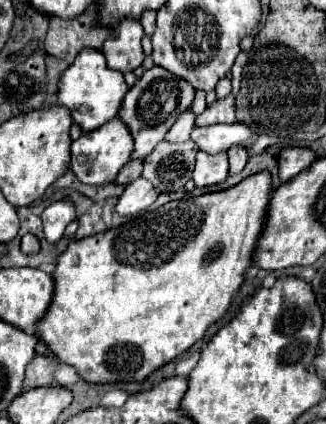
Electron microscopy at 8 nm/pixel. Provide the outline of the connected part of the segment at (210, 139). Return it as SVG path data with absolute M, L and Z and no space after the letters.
M241 122L233 124L215 124L205 128L195 128L191 132L191 140L199 146L199 150L207 154L219 154L227 152L235 144L245 144L253 136L249 126L243 126Z

